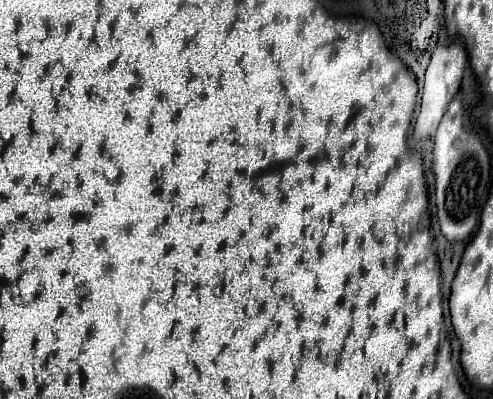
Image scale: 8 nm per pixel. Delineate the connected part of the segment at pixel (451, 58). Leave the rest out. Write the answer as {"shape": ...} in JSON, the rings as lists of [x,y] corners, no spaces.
{"shape":[[[452,43],[452,45],[438,45],[430,57],[430,63],[428,63],[428,69],[426,69],[426,79],[424,79],[424,89],[422,89],[422,105],[420,105],[420,113],[416,117],[416,127],[414,127],[414,135],[416,139],[420,137],[426,137],[426,135],[434,135],[438,125],[440,125],[440,119],[444,117],[450,101],[454,99],[458,87],[460,87],[460,81],[462,81],[462,73],[464,73],[464,67],[466,67],[466,61],[468,61],[468,55],[466,55],[466,49],[462,43]]]}

